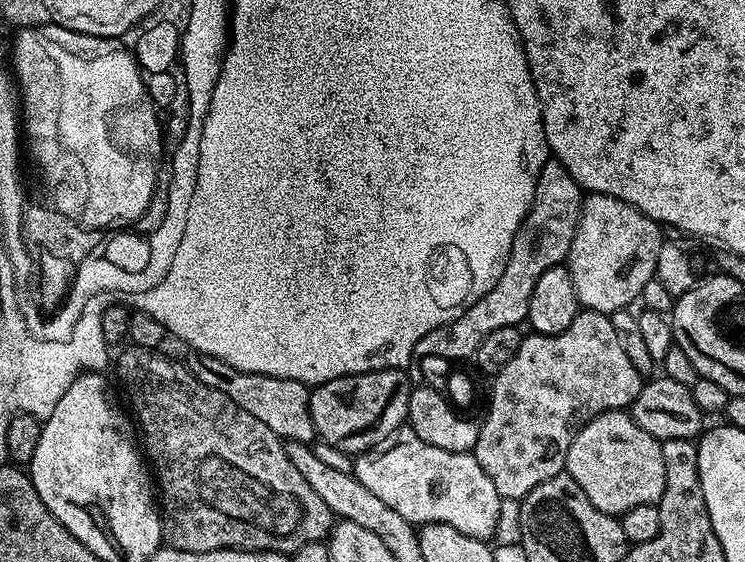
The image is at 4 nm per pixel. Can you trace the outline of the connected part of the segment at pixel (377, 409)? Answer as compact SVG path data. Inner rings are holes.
M378 368L357 376L334 378L325 384L317 383L310 394L311 423L328 440L348 440L366 431L395 398L404 380L402 373L400 368Z

